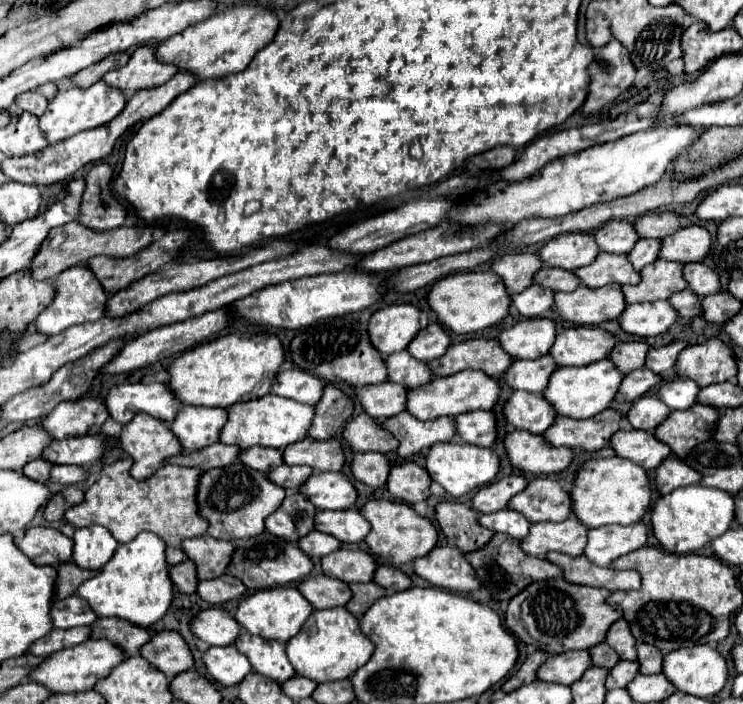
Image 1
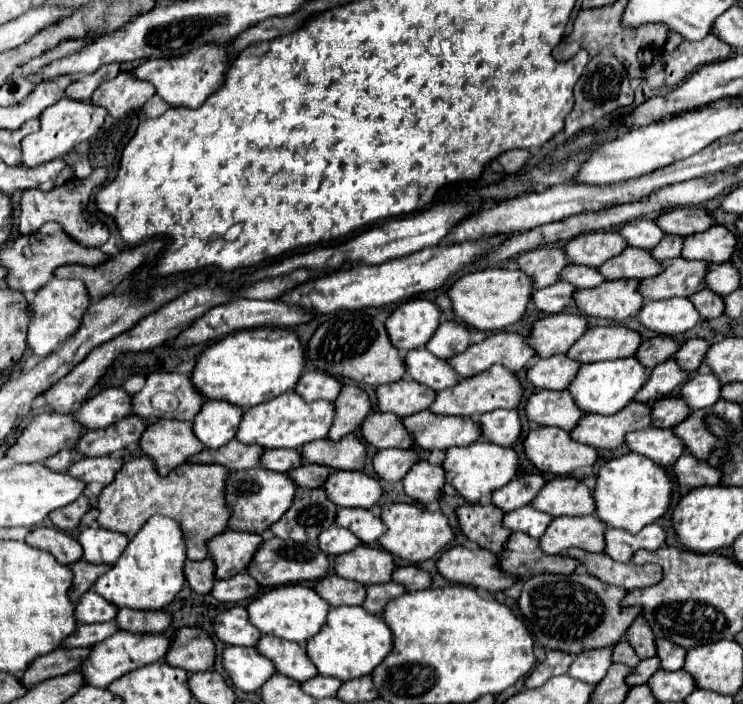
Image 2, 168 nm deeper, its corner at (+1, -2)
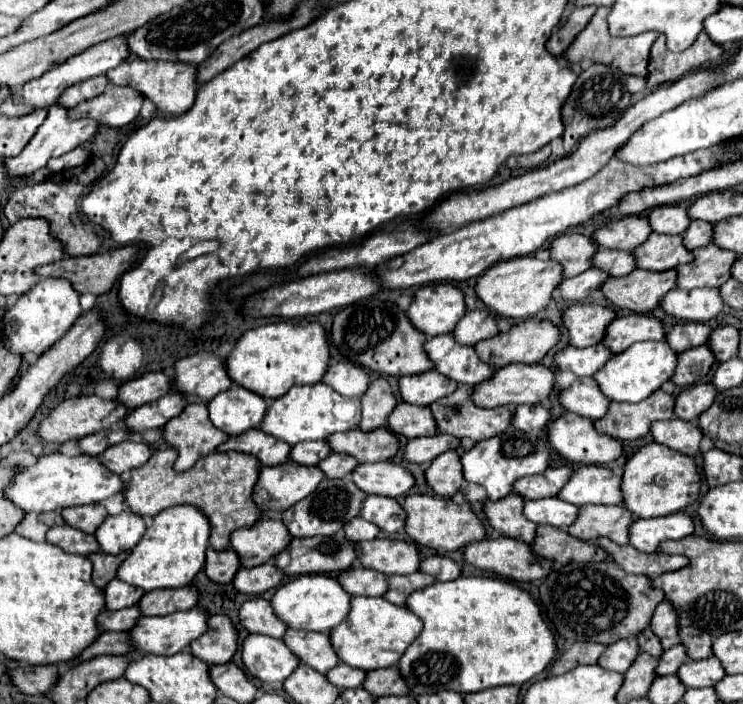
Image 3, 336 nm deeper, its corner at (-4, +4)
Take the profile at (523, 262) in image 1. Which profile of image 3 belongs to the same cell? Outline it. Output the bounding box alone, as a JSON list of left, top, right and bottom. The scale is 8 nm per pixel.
[549,233,597,277]

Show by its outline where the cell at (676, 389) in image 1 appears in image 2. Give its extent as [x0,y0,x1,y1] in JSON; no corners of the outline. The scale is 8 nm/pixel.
[682,373,724,409]

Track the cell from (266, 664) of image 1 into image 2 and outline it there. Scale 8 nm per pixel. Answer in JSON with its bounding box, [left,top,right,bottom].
[256,635,318,683]

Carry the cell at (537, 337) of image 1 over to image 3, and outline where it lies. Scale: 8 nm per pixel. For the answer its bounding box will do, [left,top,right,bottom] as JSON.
[563,303,615,347]

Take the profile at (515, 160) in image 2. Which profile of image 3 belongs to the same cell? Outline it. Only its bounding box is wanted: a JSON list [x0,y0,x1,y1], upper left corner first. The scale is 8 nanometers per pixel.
[517,145,551,169]

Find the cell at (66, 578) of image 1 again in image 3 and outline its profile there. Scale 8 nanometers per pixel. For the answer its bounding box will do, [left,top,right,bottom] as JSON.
[89,553,127,589]

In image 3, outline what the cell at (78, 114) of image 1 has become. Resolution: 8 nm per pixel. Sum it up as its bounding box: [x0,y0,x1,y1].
[5,103,101,179]

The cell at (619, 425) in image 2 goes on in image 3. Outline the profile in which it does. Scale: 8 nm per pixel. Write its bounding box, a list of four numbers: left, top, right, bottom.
[593,391,675,441]

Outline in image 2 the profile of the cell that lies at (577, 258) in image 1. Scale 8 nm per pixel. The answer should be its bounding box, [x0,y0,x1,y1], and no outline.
[564,231,628,267]

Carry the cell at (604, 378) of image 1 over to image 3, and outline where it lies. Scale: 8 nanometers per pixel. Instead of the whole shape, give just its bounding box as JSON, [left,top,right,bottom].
[593,341,677,403]

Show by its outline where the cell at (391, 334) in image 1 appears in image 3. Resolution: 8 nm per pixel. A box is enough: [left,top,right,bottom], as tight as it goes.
[405,283,465,337]

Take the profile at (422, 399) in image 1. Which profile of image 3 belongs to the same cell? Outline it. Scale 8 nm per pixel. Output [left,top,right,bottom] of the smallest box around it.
[471,363,553,407]

